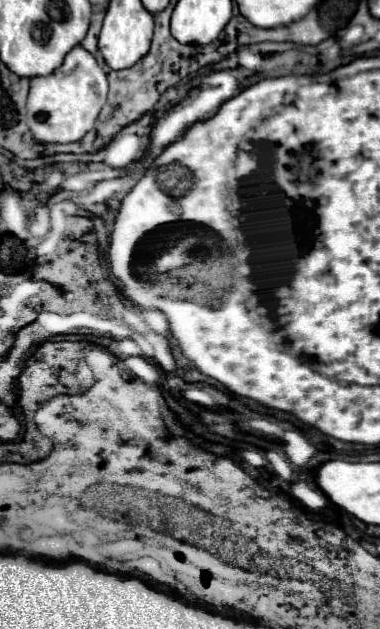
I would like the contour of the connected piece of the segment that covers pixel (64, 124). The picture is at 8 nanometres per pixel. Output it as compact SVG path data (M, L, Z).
M76 45L64 63L50 75L30 79L28 95L28 127L40 143L72 143L80 141L92 127L106 103L108 79L96 59L82 47Z

